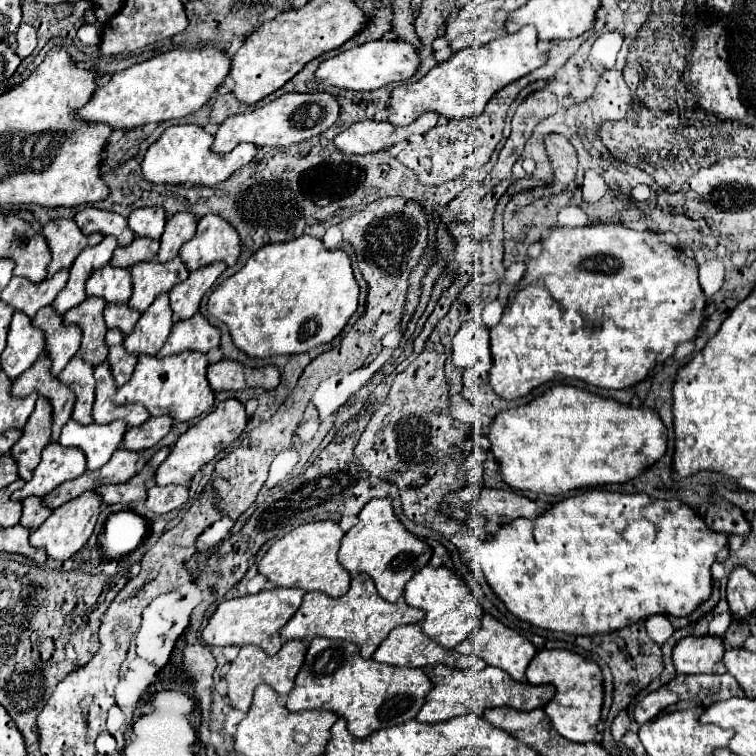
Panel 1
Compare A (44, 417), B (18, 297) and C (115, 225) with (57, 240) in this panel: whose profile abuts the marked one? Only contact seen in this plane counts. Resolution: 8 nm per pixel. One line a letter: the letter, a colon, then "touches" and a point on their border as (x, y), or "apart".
A: apart
B: touches (59, 270)
C: touches (83, 232)

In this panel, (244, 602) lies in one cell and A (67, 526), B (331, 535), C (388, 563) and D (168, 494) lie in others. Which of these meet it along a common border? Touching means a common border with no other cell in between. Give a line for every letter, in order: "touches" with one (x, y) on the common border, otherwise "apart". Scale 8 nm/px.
A: apart
B: touches (288, 586)
C: apart
D: apart

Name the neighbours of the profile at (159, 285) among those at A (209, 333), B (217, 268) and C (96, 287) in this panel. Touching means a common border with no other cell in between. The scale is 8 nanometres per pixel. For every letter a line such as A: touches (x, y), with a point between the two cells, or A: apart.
A: apart
B: touches (179, 282)
C: touches (132, 285)

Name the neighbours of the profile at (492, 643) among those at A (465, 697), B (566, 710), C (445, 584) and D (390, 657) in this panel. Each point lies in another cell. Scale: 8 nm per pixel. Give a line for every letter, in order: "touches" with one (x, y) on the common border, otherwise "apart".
A: touches (507, 673)
B: touches (528, 665)
C: touches (470, 632)
D: touches (472, 653)

